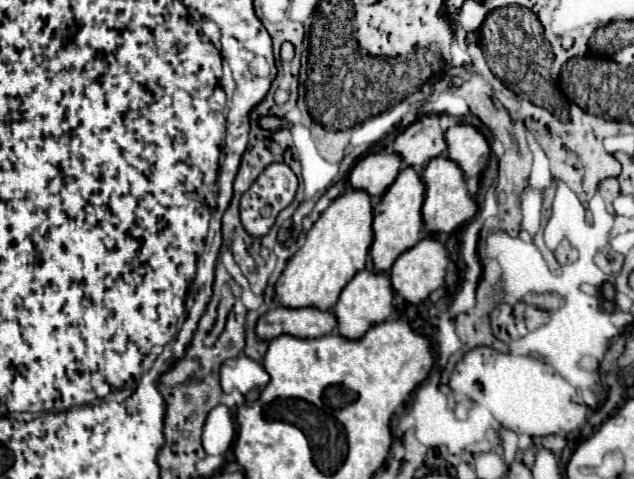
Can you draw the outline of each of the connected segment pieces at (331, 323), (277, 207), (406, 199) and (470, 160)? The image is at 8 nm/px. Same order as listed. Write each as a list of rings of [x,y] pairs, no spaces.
[[[274,307],[258,319],[256,333],[264,341],[270,341],[282,333],[304,337],[304,339],[314,339],[314,337],[332,333],[336,325],[338,323],[336,323],[332,309],[320,311],[314,307],[304,307],[304,309]]]
[[[286,163],[268,165],[260,173],[260,177],[254,181],[254,185],[242,195],[242,201],[240,201],[240,219],[242,219],[242,225],[248,231],[248,235],[264,237],[270,231],[270,227],[274,225],[276,215],[292,203],[296,189],[298,189],[298,179]]]
[[[404,167],[396,181],[388,187],[382,201],[374,207],[374,243],[370,247],[374,271],[390,271],[400,253],[414,247],[422,235],[422,201],[426,185],[414,167]]]
[[[460,123],[450,127],[446,131],[446,143],[448,157],[462,167],[466,179],[478,175],[490,159],[490,145],[474,125]]]

